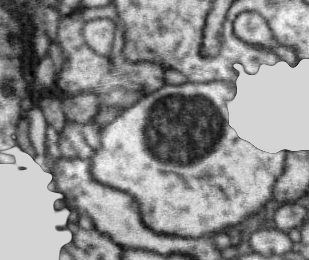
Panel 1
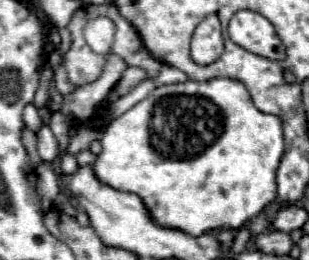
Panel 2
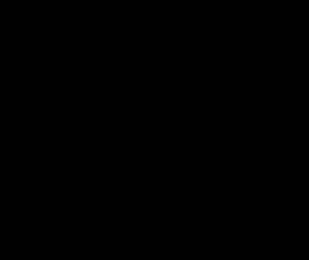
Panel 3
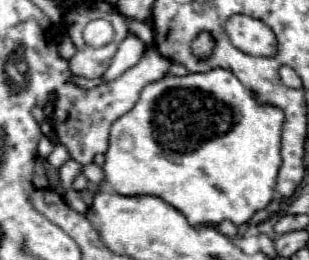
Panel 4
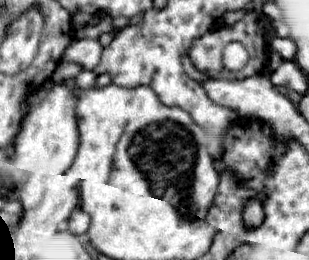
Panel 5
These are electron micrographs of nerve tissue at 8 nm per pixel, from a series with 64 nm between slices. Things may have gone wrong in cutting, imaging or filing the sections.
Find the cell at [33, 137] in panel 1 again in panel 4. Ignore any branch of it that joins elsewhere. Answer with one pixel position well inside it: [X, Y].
[59, 156]

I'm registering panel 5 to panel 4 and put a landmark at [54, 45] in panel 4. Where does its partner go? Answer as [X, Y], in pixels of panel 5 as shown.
[215, 16]

